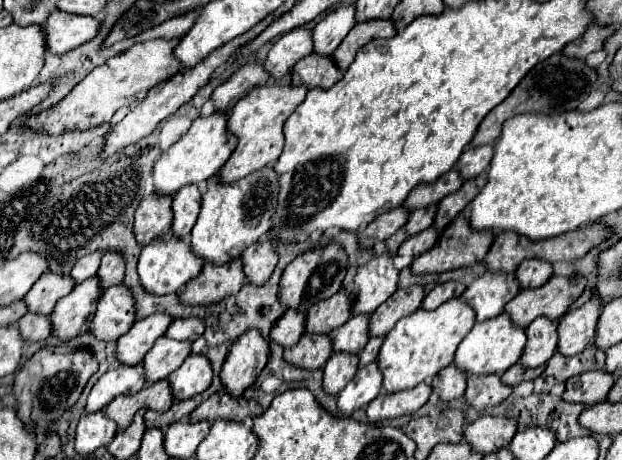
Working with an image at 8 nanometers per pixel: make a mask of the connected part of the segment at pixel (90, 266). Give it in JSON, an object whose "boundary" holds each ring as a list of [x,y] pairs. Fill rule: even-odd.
{"boundary":[[[97,250],[97,252],[91,252],[91,254],[81,256],[81,258],[75,262],[75,268],[71,270],[71,276],[73,276],[75,284],[81,284],[83,280],[87,280],[87,278],[91,278],[91,276],[97,274],[101,256],[103,256],[103,254]]]}

